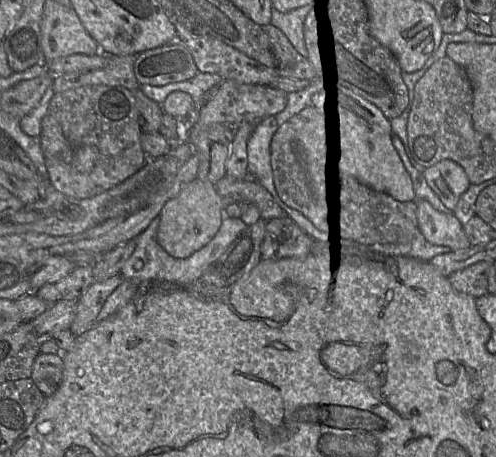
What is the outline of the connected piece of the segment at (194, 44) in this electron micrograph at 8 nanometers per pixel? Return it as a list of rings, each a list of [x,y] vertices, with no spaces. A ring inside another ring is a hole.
[[[172,18],[171,22],[176,28],[177,39],[190,51],[198,72],[217,74],[220,75],[223,80],[233,80],[242,84],[257,84],[275,87],[277,83],[283,82],[283,77],[278,76],[273,69],[260,64],[220,40],[209,36],[194,34],[177,18]]]

